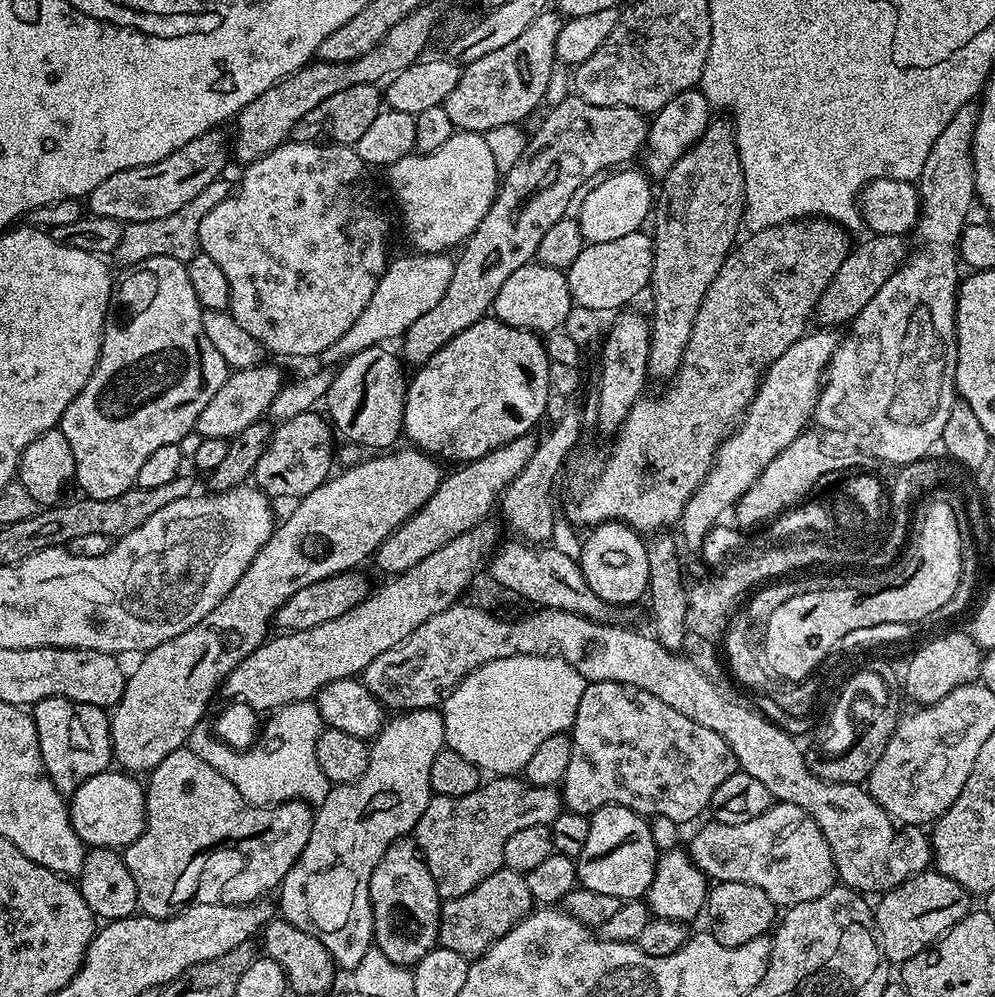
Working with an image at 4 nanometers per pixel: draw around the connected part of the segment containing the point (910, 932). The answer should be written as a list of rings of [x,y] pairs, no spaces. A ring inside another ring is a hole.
[[[935,870],[912,876],[900,887],[891,888],[874,904],[874,927],[884,956],[893,965],[905,964],[914,954],[926,950],[945,936],[963,916],[968,915],[974,900],[954,878]],[[972,904],[972,905],[971,905]]]

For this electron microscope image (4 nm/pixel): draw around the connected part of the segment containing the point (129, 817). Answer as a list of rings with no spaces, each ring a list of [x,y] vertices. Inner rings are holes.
[[[124,770],[99,772],[98,774],[94,774],[94,778],[86,778],[86,782],[82,782],[82,786],[78,786],[78,790],[72,793],[70,803],[68,804],[68,813],[72,819],[74,830],[84,845],[88,848],[114,848],[123,850],[142,835],[144,823],[148,820],[146,788],[141,781],[139,784],[136,780],[139,779],[135,775],[129,774]]]

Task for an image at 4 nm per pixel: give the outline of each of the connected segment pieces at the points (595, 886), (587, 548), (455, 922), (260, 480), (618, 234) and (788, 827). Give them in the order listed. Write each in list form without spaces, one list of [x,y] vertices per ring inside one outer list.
[[[617,804],[602,806],[588,816],[588,821],[590,835],[586,838],[586,846],[582,846],[582,854],[575,857],[579,887],[610,894],[622,902],[647,897],[658,859],[656,840],[648,825],[651,823],[634,810]]]
[[[612,520],[608,524],[598,524],[587,533],[580,548],[578,563],[590,590],[598,594],[607,604],[625,606],[645,599],[650,578],[648,545],[641,533],[635,532],[628,524]]]
[[[500,868],[490,878],[482,878],[470,894],[462,894],[453,900],[445,900],[440,905],[440,925],[438,926],[439,947],[462,954],[469,962],[481,956],[498,938],[505,936],[518,922],[533,911],[534,901],[530,886],[526,886],[523,872]]]
[[[313,410],[298,414],[298,418],[290,418],[285,424],[276,424],[272,437],[268,439],[262,450],[262,458],[258,458],[258,466],[254,473],[255,487],[265,496],[292,496],[299,498],[310,494],[328,479],[332,468],[332,436],[334,429],[319,411]]]
[[[616,170],[611,174],[605,175],[602,182],[594,186],[594,190],[583,193],[584,201],[580,207],[578,223],[582,230],[582,238],[590,244],[598,242],[610,242],[614,238],[622,238],[631,232],[641,231],[645,227],[644,219],[649,219],[650,213],[654,208],[654,188],[650,183],[649,177],[643,171],[624,172],[628,170]]]
[[[776,802],[748,822],[728,824],[710,820],[707,823],[693,836],[688,853],[711,881],[746,882],[747,885],[758,886],[776,905],[785,909],[792,908],[798,902],[810,902],[810,898],[822,898],[822,894],[837,883],[836,863],[818,822],[814,822],[814,818],[798,806]]]

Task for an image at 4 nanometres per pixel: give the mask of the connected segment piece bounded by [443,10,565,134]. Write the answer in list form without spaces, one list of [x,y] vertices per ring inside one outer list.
[[[555,10],[538,14],[514,42],[486,54],[467,65],[458,78],[458,86],[450,90],[444,109],[453,129],[485,134],[495,127],[519,125],[539,104],[545,103],[547,83],[557,65],[556,43],[565,17]]]

